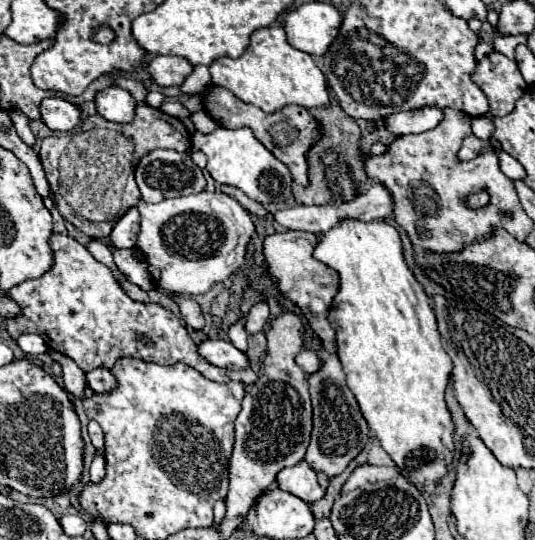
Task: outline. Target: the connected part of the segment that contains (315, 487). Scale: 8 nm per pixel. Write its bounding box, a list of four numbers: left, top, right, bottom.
[278,461,330,503]

